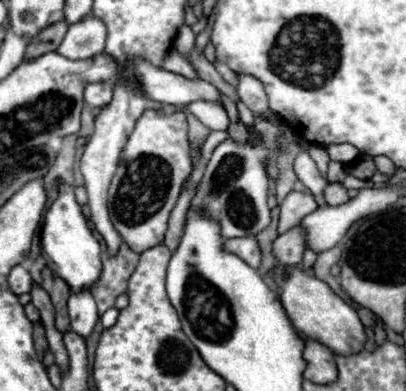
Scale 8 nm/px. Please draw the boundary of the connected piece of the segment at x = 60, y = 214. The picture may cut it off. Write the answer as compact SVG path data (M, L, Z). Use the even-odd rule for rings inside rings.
M59 184L59 196L45 212L43 230L41 230L41 250L49 258L51 270L57 276L63 276L63 280L67 280L71 288L89 288L99 278L101 246L93 236L91 228L87 226L81 206L75 200L73 186L69 184Z

